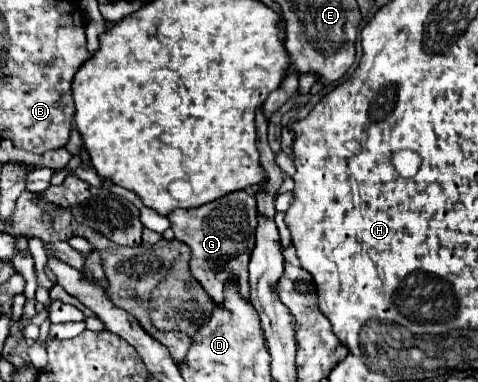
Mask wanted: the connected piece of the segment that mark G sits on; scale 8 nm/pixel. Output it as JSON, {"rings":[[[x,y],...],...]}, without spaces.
{"rings":[[[237,190],[231,192],[219,200],[213,200],[205,206],[199,208],[191,208],[191,210],[177,210],[173,214],[169,214],[171,220],[171,230],[175,232],[175,240],[185,242],[191,248],[191,260],[189,260],[189,272],[193,274],[193,278],[203,286],[203,290],[207,292],[207,296],[213,300],[213,304],[221,306],[223,304],[223,288],[229,282],[237,282],[239,294],[243,300],[251,300],[251,290],[249,290],[249,272],[247,272],[247,264],[253,252],[253,244],[255,244],[255,226],[257,226],[257,204],[255,204],[255,196],[251,192],[245,190]]]}

